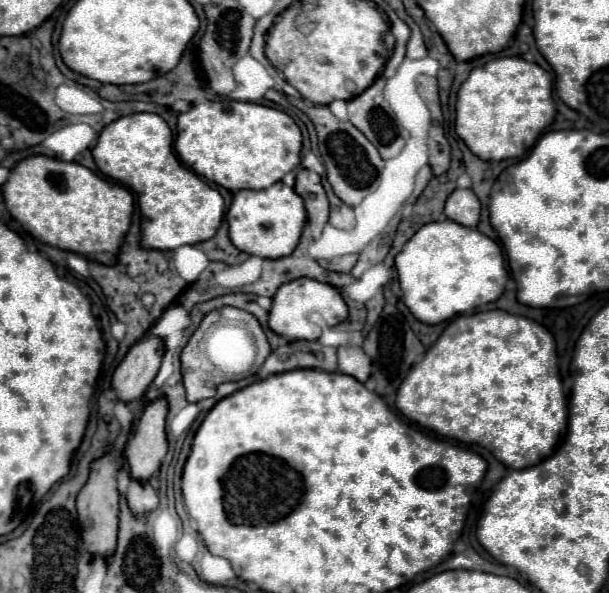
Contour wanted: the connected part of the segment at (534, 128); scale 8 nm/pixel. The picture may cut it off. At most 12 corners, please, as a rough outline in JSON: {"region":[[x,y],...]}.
{"region":[[495,58],[461,84],[455,132],[481,160],[529,154],[551,74]]}

